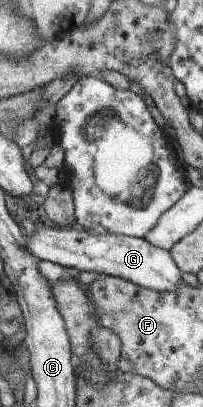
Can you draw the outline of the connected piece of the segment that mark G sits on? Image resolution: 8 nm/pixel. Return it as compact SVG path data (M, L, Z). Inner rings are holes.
M43 224L34 235L25 237L27 247L39 259L79 269L79 272L95 272L114 276L137 286L157 292L175 291L182 282L179 269L171 259L169 251L149 245L143 238L115 236L109 233L93 235L75 227L62 229L59 226Z

